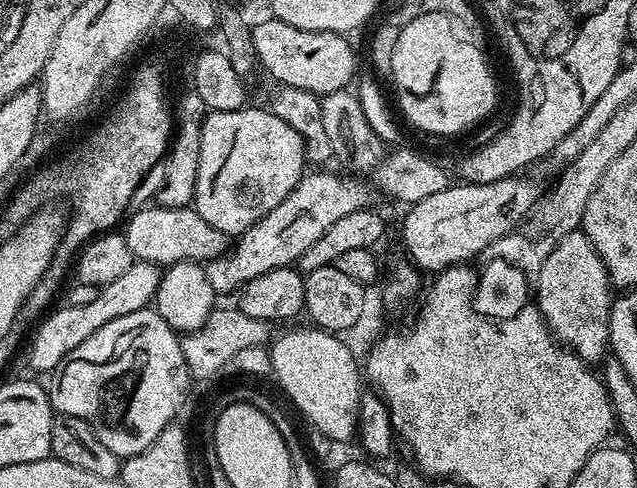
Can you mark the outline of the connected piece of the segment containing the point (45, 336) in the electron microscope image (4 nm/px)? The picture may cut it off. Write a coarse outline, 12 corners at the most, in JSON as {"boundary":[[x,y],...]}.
{"boundary":[[132,261],[89,305],[38,324],[32,369],[54,372],[85,337],[144,310],[160,268]]}

